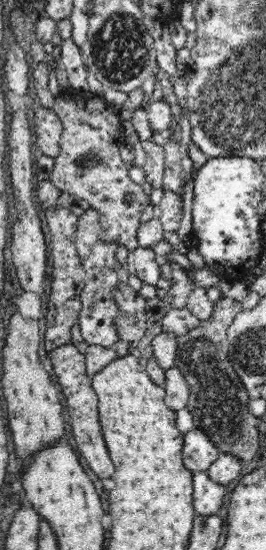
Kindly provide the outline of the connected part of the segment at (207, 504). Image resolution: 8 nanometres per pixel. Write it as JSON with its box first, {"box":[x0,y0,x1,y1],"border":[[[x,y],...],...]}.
{"box":[193,471,227,516],"border":[[[199,471],[199,474],[193,474],[193,506],[197,514],[211,516],[217,514],[223,504],[223,496],[227,486],[217,485],[209,478],[206,472]]]}

